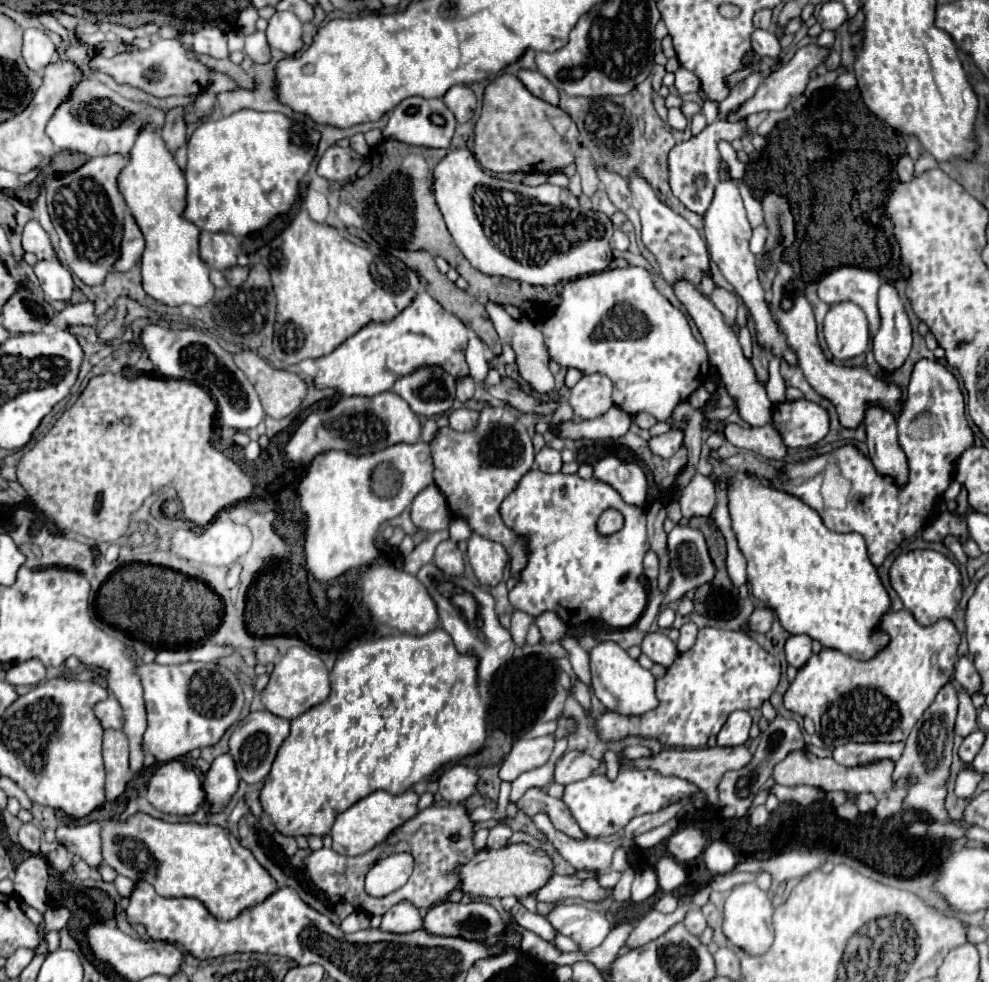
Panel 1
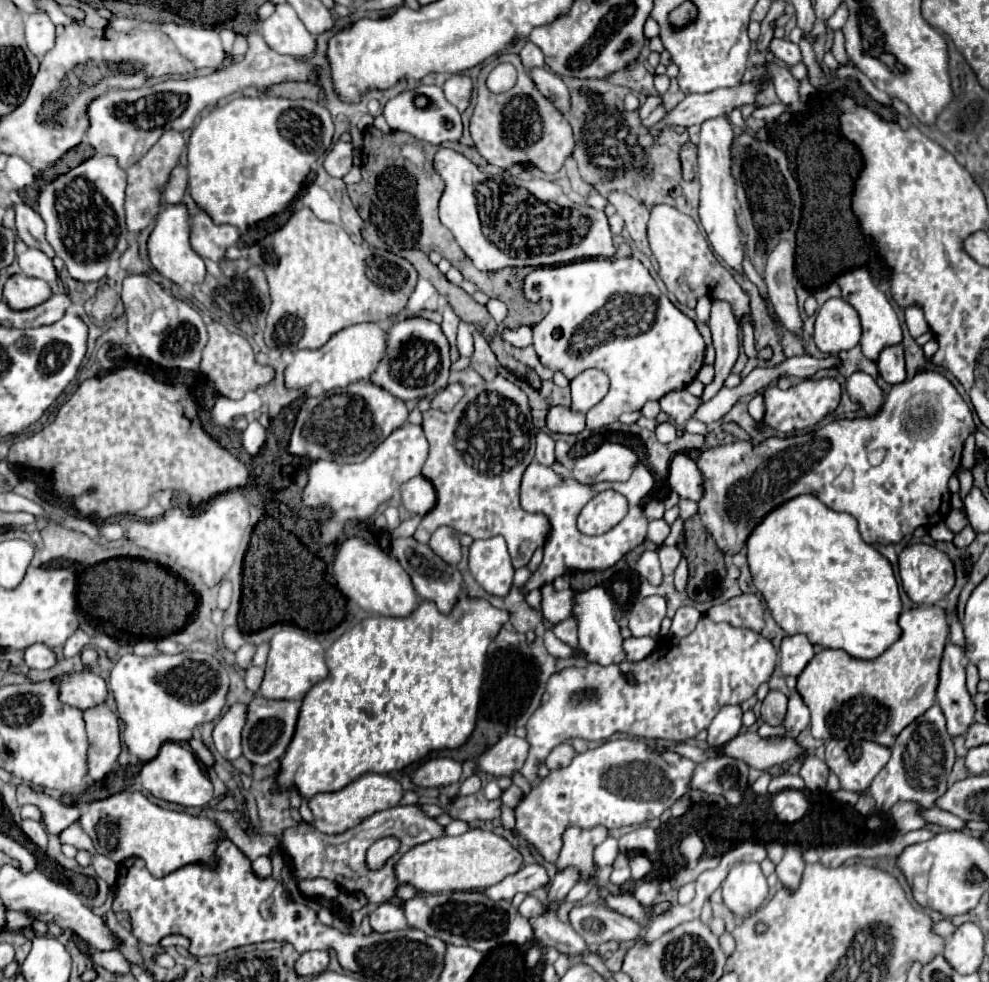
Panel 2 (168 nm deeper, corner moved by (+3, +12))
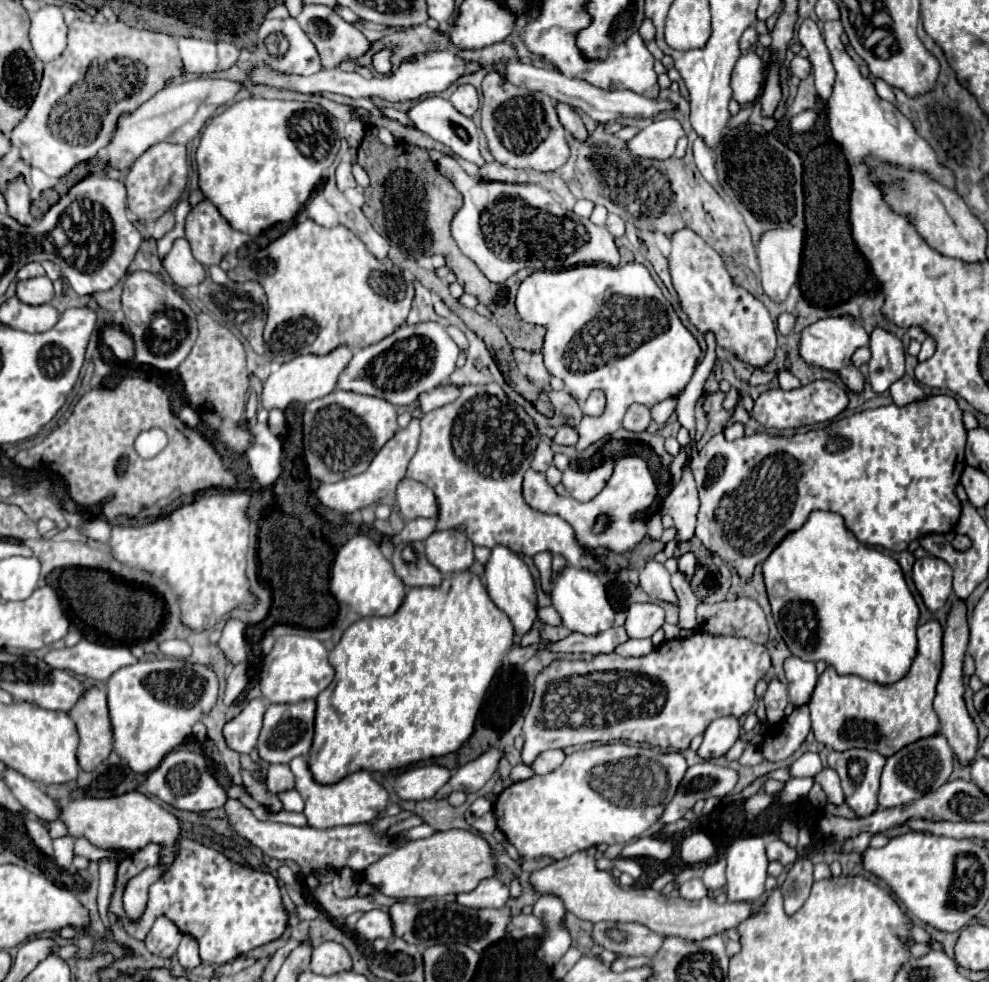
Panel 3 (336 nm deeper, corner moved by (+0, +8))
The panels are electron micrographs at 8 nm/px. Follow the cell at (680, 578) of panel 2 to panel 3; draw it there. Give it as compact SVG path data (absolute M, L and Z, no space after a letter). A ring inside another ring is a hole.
M686 552L686 554L682 554L682 556L678 558L678 566L682 568L682 572L684 572L688 578L692 578L692 574L694 574L694 568L696 568L696 556L694 556L692 552Z

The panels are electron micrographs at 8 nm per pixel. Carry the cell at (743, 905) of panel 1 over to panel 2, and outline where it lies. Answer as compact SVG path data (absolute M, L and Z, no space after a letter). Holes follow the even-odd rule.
M743 862L733 866L721 888L723 902L735 918L753 914L769 894L767 880L757 862Z

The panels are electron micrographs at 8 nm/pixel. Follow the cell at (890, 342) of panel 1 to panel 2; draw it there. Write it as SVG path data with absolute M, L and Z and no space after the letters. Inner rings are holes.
M893 344L883 348L877 358L879 374L889 384L899 384L905 380L905 360L903 360L903 344Z

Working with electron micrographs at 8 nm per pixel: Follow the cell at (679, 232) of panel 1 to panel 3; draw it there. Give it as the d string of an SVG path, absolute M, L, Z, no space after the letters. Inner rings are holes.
M690 228L678 230L672 238L670 272L672 284L680 296L682 310L688 320L702 332L712 332L716 344L736 356L740 362L754 368L762 368L772 362L776 354L776 326L766 306L744 288L738 288L724 268L724 262L716 250L712 250Z

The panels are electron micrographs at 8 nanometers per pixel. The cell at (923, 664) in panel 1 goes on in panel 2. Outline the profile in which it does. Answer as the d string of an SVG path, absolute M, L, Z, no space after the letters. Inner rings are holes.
M917 606L917 608L911 608L911 610L903 610L901 616L899 616L899 628L901 628L901 636L895 644L891 644L879 658L875 660L859 660L859 658L853 658L849 656L847 652L839 650L839 648L825 648L821 652L817 652L809 664L805 666L805 670L797 676L797 692L803 696L803 702L807 704L807 708L811 710L811 734L815 738L821 738L821 740L873 740L873 742L879 742L883 746L893 746L897 734L907 726L911 724L917 716L921 716L933 702L935 702L935 688L939 684L939 660L943 656L943 648L947 644L947 638L949 638L949 616L943 608L939 606Z

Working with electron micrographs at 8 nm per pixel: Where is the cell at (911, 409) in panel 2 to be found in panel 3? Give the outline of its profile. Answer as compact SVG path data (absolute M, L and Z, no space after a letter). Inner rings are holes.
M930 396L924 402L914 402L904 408L890 404L862 410L828 426L808 430L806 434L752 434L732 442L728 442L724 434L716 434L692 460L692 472L700 492L696 536L712 554L718 554L734 568L744 582L752 580L754 568L762 564L790 532L802 528L814 510L840 514L846 528L862 544L902 552L912 540L926 534L946 534L958 524L962 504L954 488L966 468L964 446L966 428L962 424L962 410L950 396ZM716 458L724 462L718 474L712 472L712 460Z

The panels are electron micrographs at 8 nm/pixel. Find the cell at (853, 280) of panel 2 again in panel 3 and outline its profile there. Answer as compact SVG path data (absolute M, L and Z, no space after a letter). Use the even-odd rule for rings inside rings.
M876 328L870 336L870 350L872 350L872 360L870 360L870 386L876 394L882 394L894 384L894 380L900 380L904 376L904 346L902 342L882 330Z

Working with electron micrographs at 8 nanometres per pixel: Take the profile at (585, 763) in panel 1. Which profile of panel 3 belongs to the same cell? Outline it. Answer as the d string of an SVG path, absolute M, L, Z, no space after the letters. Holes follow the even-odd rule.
M546 750L534 760L534 764L530 768L534 770L534 774L548 774L548 772L556 770L564 762L564 758L566 758L566 754L562 750Z

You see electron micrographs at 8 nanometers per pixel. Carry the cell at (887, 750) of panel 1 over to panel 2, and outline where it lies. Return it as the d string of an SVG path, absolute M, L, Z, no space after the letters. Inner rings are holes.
M829 740L825 762L839 776L843 790L859 792L869 788L871 780L891 758L891 748L871 740Z

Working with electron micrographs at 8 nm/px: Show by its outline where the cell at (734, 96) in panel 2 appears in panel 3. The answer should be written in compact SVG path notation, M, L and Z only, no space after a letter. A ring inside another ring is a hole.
M676 118L654 120L650 126L640 130L632 140L626 142L626 152L636 158L666 160L674 154L678 138L684 136L684 130Z

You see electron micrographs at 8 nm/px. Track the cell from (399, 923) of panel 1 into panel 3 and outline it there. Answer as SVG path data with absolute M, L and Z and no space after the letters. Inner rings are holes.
M370 910L360 916L356 922L356 932L366 940L374 942L376 938L392 938L392 920L390 914L384 910Z

